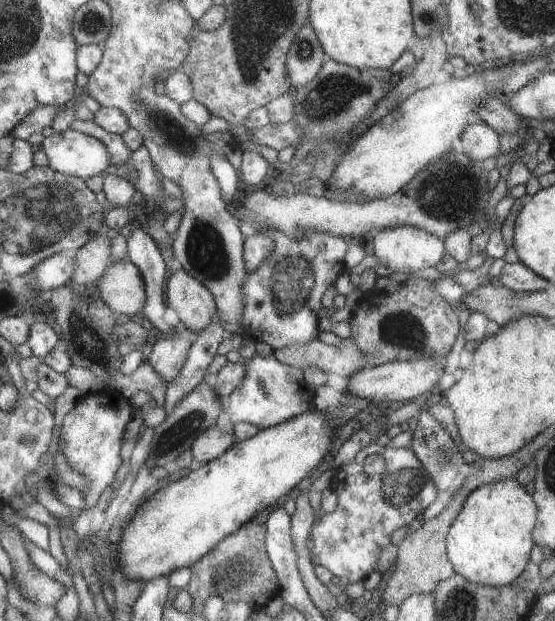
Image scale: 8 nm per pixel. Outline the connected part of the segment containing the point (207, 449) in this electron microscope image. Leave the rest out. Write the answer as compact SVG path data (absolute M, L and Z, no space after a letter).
M222 417L195 443L192 451L198 465L211 464L238 444L235 439L236 425L227 417Z

